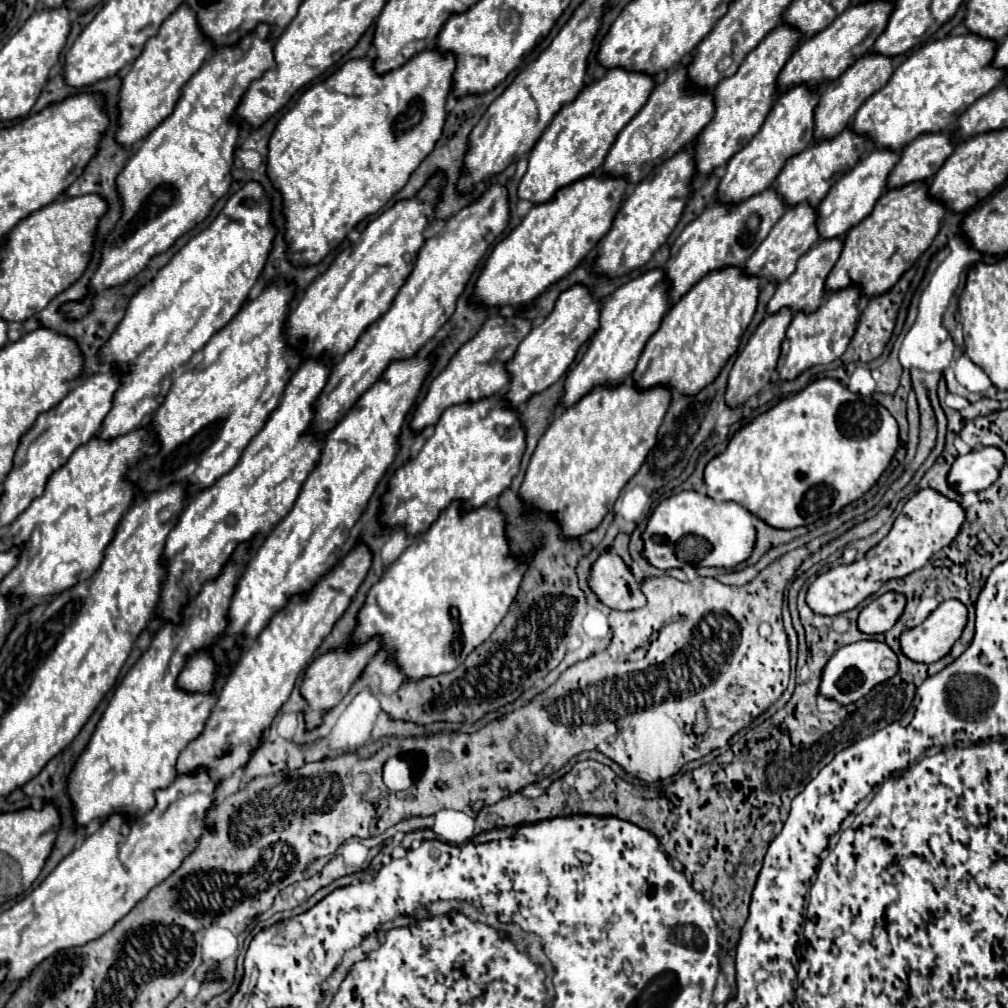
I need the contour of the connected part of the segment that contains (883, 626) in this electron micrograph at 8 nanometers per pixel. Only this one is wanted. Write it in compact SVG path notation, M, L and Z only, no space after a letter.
M885 593L877 599L873 599L873 603L869 603L857 619L857 627L861 633L867 635L879 635L889 631L895 621L901 617L905 607L905 597L899 593Z

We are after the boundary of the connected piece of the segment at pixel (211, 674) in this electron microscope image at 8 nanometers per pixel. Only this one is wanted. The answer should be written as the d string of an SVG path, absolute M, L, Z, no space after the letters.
M199 651L189 659L179 675L179 687L185 691L211 691L215 687L215 663L207 651Z

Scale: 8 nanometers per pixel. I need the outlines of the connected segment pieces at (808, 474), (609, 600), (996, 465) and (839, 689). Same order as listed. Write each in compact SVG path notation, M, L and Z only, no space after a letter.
M825 377L781 399L769 411L735 431L725 451L705 465L703 481L707 495L717 503L735 501L775 529L795 529L829 517L867 493L891 463L897 447L899 427L885 407L871 397L851 393L837 379Z
M601 553L589 569L589 587L597 599L615 611L631 611L645 605L639 581L615 553Z
M983 447L977 453L961 455L955 459L947 475L947 483L953 485L959 495L969 491L983 491L999 477L1003 459L1005 457L995 447Z
M857 641L841 647L825 665L819 685L819 695L825 699L833 699L839 705L851 705L857 699L865 697L875 685L891 679L899 669L897 655L879 641Z

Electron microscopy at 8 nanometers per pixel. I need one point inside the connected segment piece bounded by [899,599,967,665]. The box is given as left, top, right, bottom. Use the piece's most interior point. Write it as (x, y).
(933, 639)

